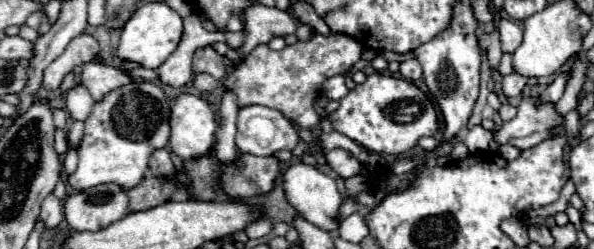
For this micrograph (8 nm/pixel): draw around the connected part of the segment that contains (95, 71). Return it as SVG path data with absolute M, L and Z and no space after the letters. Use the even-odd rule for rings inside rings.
M85 62L81 68L83 68L83 74L81 74L83 86L107 86L99 92L99 96L105 94L105 92L111 92L119 86L125 86L129 82L129 76L123 70L109 66L109 64Z

